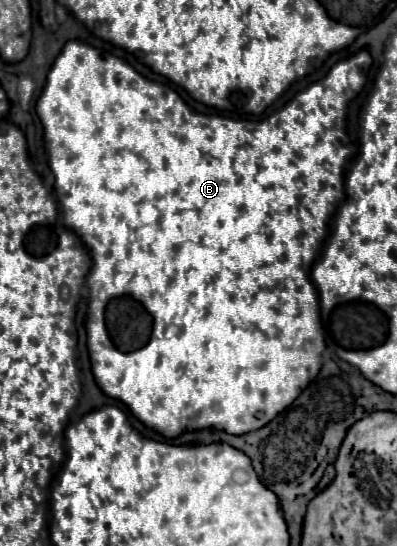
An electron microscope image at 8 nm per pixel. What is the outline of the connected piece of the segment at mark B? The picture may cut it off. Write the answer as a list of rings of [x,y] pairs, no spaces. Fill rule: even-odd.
[[[69,41],[55,59],[47,75],[47,85],[37,99],[37,115],[43,123],[49,167],[55,175],[53,197],[59,205],[63,225],[81,237],[93,261],[93,271],[87,277],[89,311],[85,319],[91,371],[103,393],[125,403],[129,411],[149,429],[167,439],[199,429],[227,431],[231,435],[251,433],[287,409],[319,373],[325,339],[319,319],[319,295],[311,283],[311,267],[317,251],[323,247],[327,219],[339,201],[343,201],[343,167],[349,155],[349,149],[341,143],[341,137],[345,137],[345,109],[351,95],[361,91],[371,63],[371,55],[363,49],[353,57],[335,63],[329,75],[299,93],[287,107],[271,117],[261,121],[235,121],[227,117],[197,117],[171,87],[141,77],[131,65],[123,63],[115,55],[103,53],[85,43]]]

